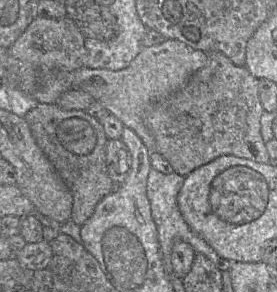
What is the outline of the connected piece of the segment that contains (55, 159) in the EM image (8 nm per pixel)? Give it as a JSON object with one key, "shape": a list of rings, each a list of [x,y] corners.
{"shape":[[[45,103],[29,110],[24,119],[37,145],[70,189],[73,196],[71,220],[82,226],[92,216],[96,205],[116,187],[108,175],[108,138],[102,124],[83,110],[63,110],[56,104]]]}

